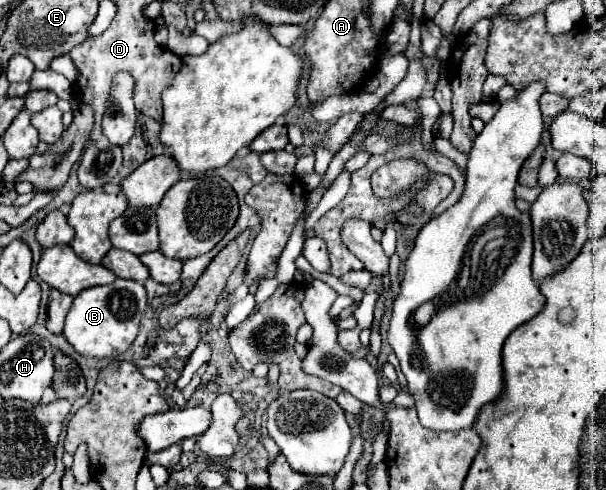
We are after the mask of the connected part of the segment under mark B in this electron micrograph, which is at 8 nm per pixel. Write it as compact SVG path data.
M115 279L115 283L81 291L73 301L71 311L67 313L63 337L83 357L117 357L133 343L139 331L145 303L145 287L129 279Z

